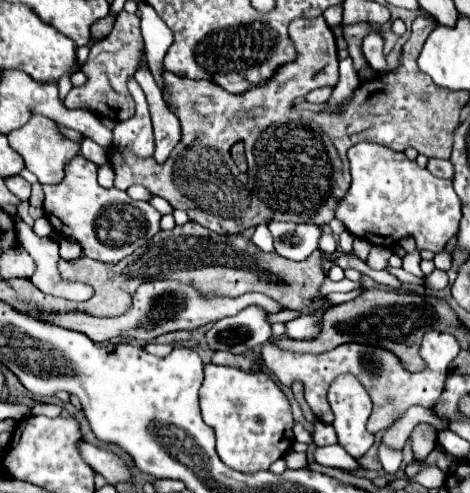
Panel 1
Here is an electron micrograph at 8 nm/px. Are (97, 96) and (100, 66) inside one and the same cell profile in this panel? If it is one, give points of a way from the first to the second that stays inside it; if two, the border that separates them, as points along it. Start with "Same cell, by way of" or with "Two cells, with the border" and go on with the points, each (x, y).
Same cell, by way of (94, 81)

